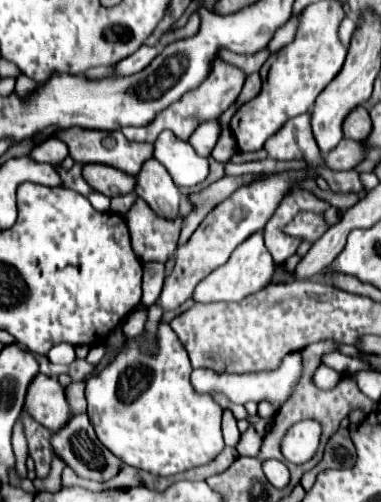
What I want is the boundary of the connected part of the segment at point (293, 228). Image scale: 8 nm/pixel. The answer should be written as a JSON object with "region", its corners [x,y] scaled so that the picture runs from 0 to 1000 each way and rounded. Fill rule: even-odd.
{"region":[[[785,420],[774,428],[774,436],[764,444],[753,444],[743,452],[743,464],[759,472],[780,472],[790,480],[806,484],[832,484],[858,460],[869,456],[869,448],[858,444],[848,424],[822,424],[822,420]]]}

